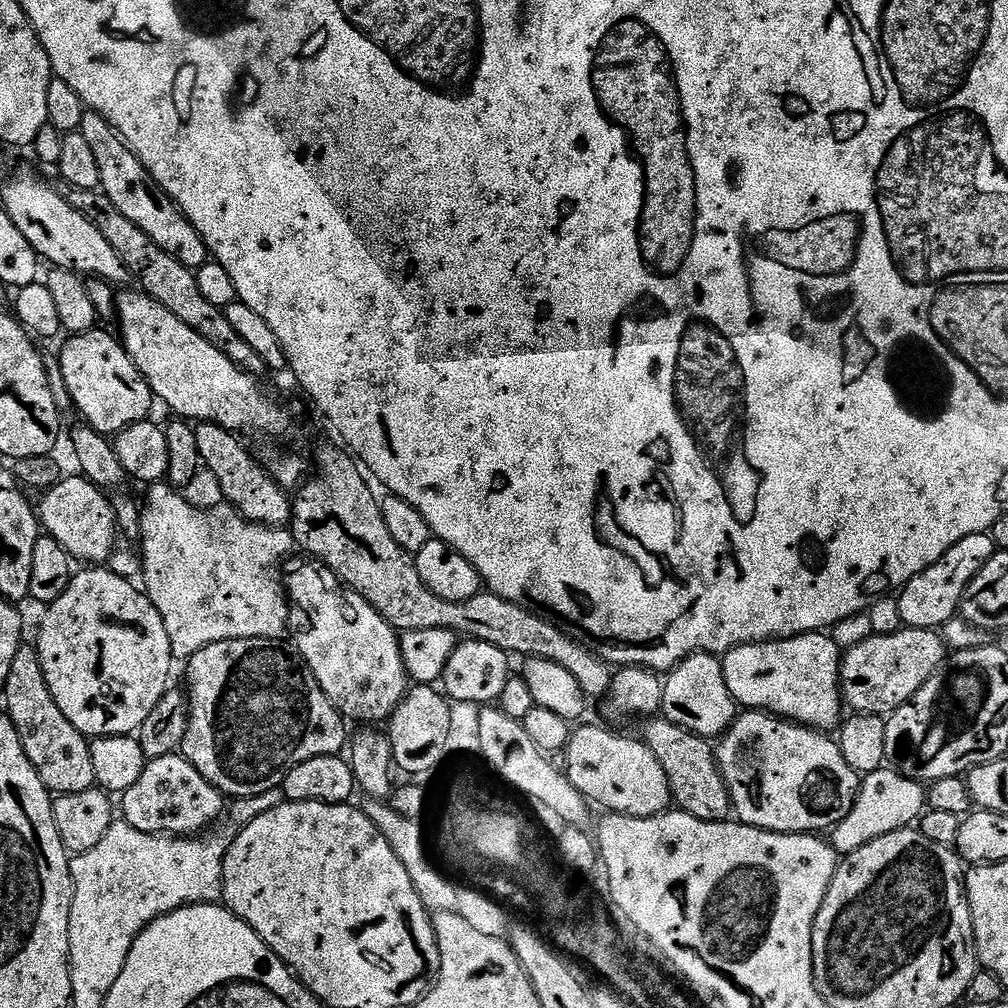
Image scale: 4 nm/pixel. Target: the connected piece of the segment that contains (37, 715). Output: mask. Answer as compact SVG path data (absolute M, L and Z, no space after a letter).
M22 646L18 654L14 654L10 678L6 678L2 696L8 703L6 714L20 735L22 750L26 758L30 758L38 778L42 778L49 793L56 796L82 794L82 790L97 787L89 737L81 734L70 718L58 710L58 702L54 702L54 694L50 694L50 686L46 686L46 674L42 674L42 662L35 647Z

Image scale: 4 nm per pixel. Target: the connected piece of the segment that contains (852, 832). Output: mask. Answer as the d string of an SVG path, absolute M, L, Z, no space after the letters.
M891 766L879 768L861 779L854 806L850 814L831 829L830 843L841 857L849 856L854 850L866 846L866 842L882 838L882 834L915 825L925 811L926 788L921 781L906 778Z

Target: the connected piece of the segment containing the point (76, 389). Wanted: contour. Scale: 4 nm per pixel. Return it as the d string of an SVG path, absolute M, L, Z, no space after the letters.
M93 330L65 339L64 349L58 352L60 369L72 395L77 413L85 416L87 427L95 432L115 434L126 426L149 419L154 397L144 375L128 357L128 351L115 335Z

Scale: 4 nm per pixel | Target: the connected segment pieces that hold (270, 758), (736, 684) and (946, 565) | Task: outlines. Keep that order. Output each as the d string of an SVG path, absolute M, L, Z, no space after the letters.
M242 638L241 640L223 640L214 642L202 650L198 650L193 656L188 657L186 667L188 667L188 729L184 735L184 740L180 743L180 752L210 782L210 786L217 788L228 798L239 798L241 796L257 796L266 794L266 790L274 790L283 785L286 774L294 770L302 762L310 758L322 758L323 756L339 756L346 748L346 734L344 738L345 717L333 706L330 698L322 690L322 686L314 678L314 674L308 669L307 664L295 651L287 652L276 640L263 640L262 638Z
M807 632L785 640L737 644L723 653L722 663L726 686L741 709L771 712L774 716L803 724L805 728L832 730L842 720L841 659L842 649L832 641L831 635Z
M988 532L970 534L962 538L962 542L950 546L950 550L946 550L946 554L942 554L942 558L934 562L934 566L910 578L910 582L898 592L904 625L909 628L943 629L944 624L950 622L950 618L958 615L962 594L968 583L975 578L978 570L982 570L982 566L986 566L986 562L996 551L996 543Z

